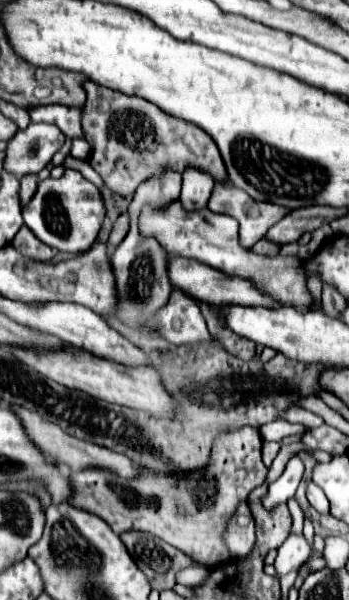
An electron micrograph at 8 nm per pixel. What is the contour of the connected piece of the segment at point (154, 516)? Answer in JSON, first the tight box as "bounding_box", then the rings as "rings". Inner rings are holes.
{"bounding_box":[69,427,267,567],"rings":[[[241,427],[237,431],[225,433],[217,439],[217,443],[213,445],[213,453],[211,453],[211,461],[209,465],[193,475],[155,475],[153,471],[147,471],[145,475],[141,475],[139,479],[125,481],[119,479],[117,475],[113,475],[111,471],[99,471],[99,469],[85,469],[81,473],[71,473],[69,479],[73,483],[75,495],[73,495],[73,507],[85,509],[97,517],[101,517],[115,533],[125,533],[125,531],[145,531],[151,533],[159,539],[165,539],[169,545],[177,547],[179,551],[183,551],[187,557],[195,559],[201,565],[217,567],[223,565],[229,559],[227,547],[221,541],[221,533],[225,529],[227,519],[235,513],[237,503],[245,501],[247,495],[259,487],[265,481],[267,469],[261,461],[261,437],[259,431],[253,427]]]}

